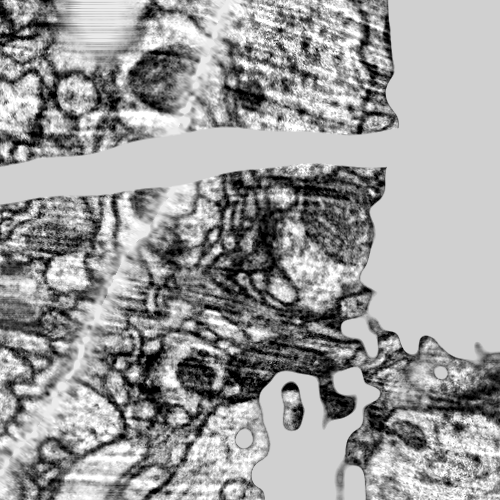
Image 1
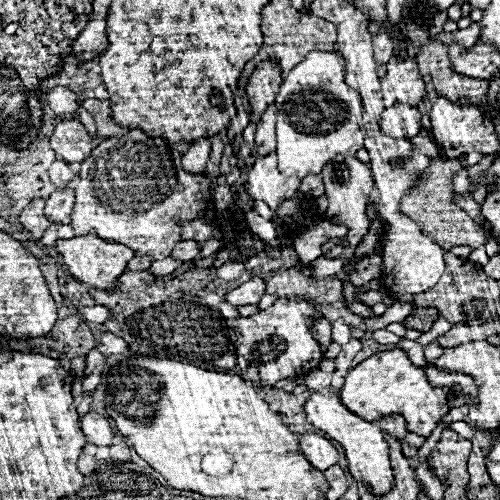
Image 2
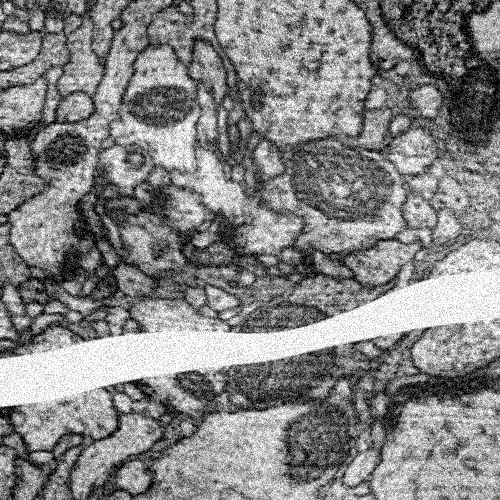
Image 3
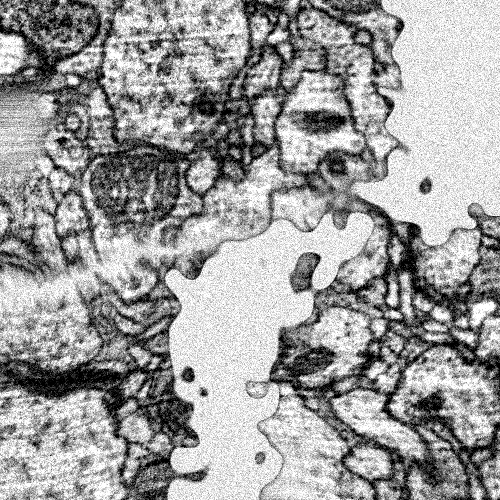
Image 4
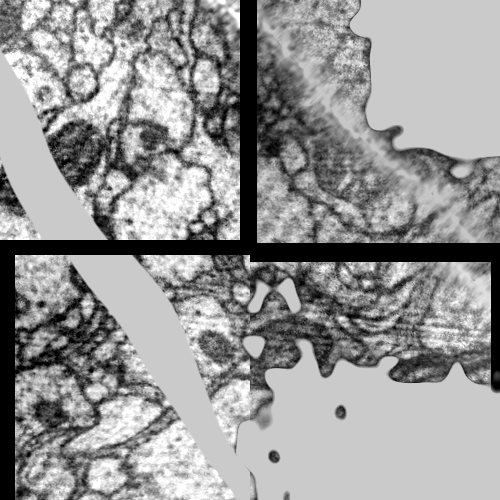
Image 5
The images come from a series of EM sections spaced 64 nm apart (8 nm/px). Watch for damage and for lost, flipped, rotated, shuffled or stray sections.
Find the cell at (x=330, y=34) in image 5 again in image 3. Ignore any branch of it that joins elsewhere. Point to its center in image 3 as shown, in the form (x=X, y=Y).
(x=299, y=53)

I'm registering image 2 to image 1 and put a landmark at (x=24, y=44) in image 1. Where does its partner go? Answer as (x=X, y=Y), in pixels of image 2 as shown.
(x=449, y=82)

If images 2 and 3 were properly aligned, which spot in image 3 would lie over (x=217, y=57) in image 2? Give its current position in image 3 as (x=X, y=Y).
(x=257, y=60)

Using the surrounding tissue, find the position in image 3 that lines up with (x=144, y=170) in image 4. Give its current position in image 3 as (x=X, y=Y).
(x=324, y=162)

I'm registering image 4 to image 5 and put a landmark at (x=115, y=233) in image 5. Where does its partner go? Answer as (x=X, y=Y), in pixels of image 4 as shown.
(x=396, y=256)

